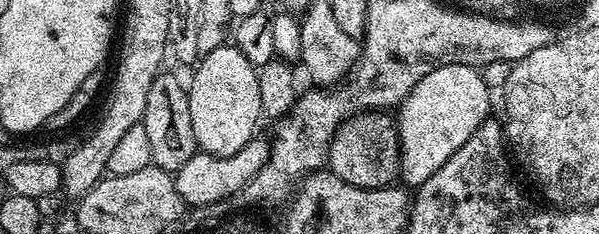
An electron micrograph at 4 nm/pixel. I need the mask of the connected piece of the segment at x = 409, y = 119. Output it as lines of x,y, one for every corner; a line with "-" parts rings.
446,64
442,68
434,68
434,72
422,76
422,80
418,80
418,84
414,84
410,96
406,96
406,100
401,102
398,107
398,113
400,113
400,116
398,114
399,177
405,187
419,188
423,182
430,180
430,176
434,176
434,172
438,172
438,168
442,168
442,164
446,164
446,160
450,160
450,156
454,156
454,152
458,152
458,148
462,148
462,144
466,144
466,140
470,140
470,136
474,136
476,129
483,122
489,121
488,97
490,97
490,91
484,82
483,73
474,66

